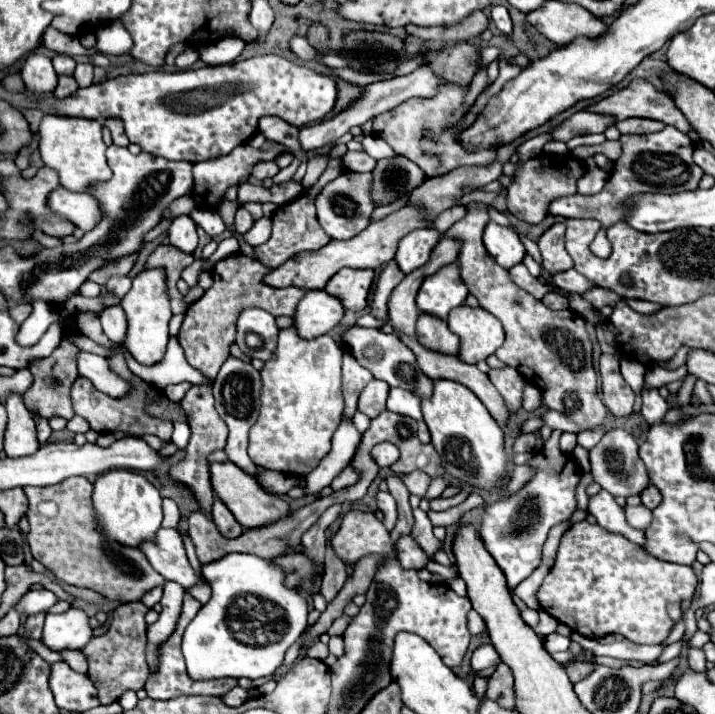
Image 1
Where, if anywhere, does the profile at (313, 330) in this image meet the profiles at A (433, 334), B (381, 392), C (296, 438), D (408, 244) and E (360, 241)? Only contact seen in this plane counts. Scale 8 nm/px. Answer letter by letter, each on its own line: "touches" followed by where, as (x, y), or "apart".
A: apart
B: apart
C: touches (306, 339)
D: apart
E: touches (314, 289)

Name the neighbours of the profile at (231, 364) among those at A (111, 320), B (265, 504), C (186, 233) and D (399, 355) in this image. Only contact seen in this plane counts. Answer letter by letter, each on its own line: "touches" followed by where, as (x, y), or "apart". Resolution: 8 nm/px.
A: apart
B: touches (241, 469)
C: apart
D: apart

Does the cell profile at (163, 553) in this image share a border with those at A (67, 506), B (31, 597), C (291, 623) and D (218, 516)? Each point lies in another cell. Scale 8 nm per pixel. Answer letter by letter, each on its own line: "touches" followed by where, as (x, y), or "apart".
A: touches (151, 564)
B: apart
C: touches (205, 578)
D: apart

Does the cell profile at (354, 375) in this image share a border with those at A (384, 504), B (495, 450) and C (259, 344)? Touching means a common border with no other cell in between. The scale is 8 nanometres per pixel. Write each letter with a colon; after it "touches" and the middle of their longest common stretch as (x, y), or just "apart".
A: apart
B: apart
C: apart

